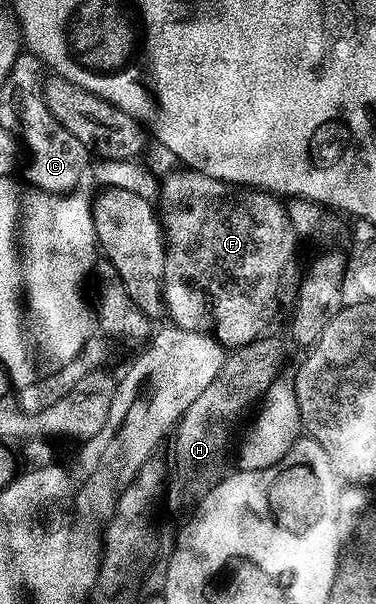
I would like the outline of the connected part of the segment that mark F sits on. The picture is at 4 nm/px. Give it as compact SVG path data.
M180 170L173 172L166 180L159 184L159 227L163 233L163 247L165 249L165 282L163 295L165 298L165 310L172 327L187 332L203 332L212 334L226 349L236 350L246 348L251 342L261 339L270 331L269 323L273 315L279 312L277 295L279 294L279 274L294 259L293 247L299 244L299 239L286 212L286 205L278 197L256 190L246 190L240 186L225 184L221 180L211 178L207 174L199 174L192 170Z

